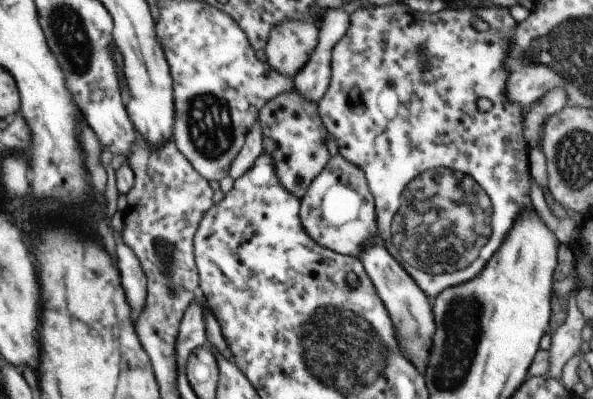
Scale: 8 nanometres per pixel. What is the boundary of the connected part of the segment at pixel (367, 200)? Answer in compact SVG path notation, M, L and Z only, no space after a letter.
M339 154L333 156L331 168L327 168L327 172L311 184L311 192L307 192L301 200L301 224L315 242L341 256L359 258L365 248L381 242L375 226L373 198L361 168L349 160L343 160Z

